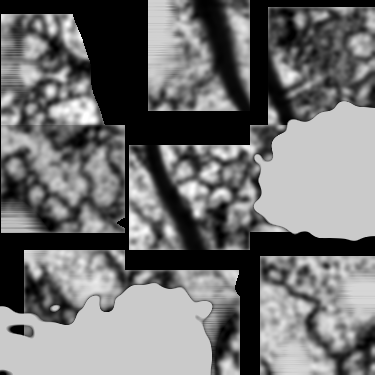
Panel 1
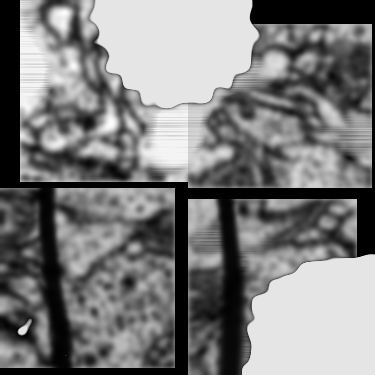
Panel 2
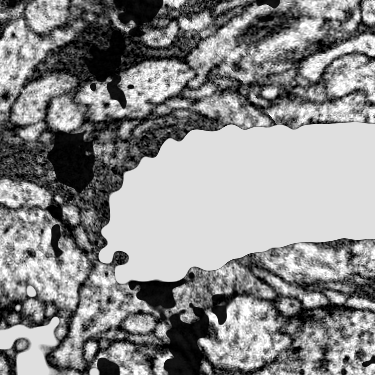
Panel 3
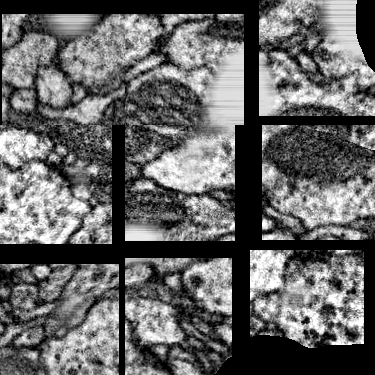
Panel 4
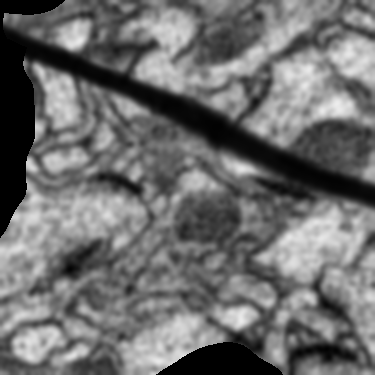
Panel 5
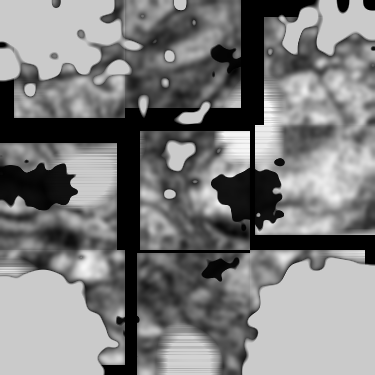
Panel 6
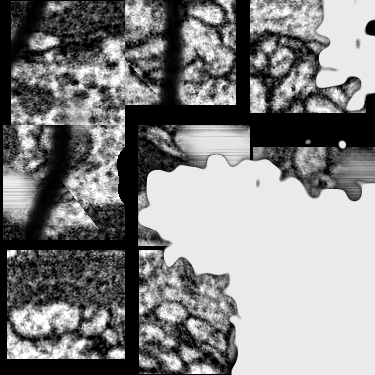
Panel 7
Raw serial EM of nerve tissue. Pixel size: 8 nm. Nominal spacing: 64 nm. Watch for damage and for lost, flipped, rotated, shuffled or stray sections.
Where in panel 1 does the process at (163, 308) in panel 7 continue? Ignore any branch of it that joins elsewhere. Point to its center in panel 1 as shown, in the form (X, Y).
(361, 44)

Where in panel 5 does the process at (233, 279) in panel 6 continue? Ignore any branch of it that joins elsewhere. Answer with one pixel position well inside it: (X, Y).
(328, 236)

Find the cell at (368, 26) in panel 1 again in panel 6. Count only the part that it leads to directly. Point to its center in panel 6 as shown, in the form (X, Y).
(222, 319)

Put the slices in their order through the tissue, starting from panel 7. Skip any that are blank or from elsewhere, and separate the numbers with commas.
7, 3, 4, 5, 2, 6, 1

